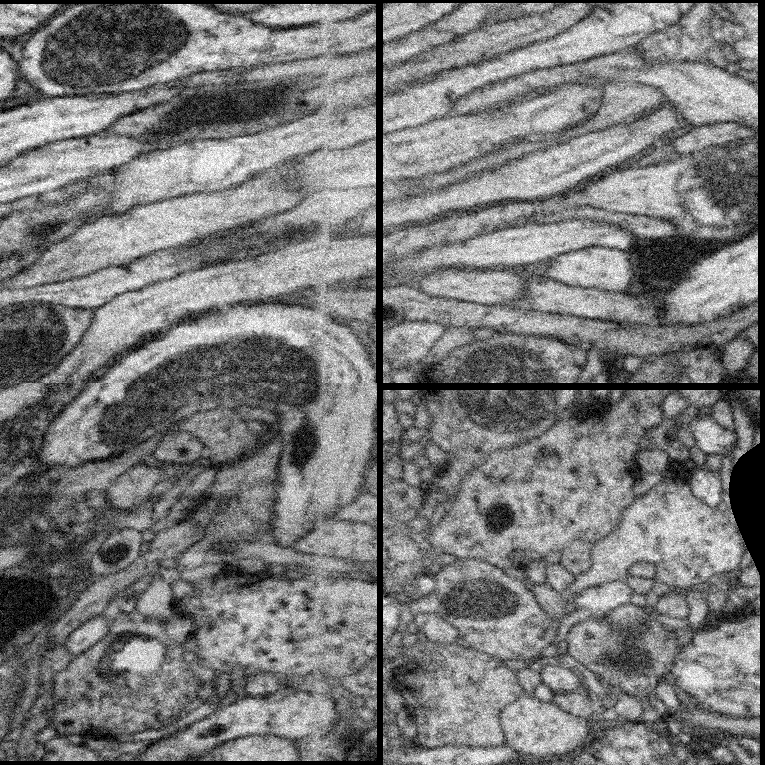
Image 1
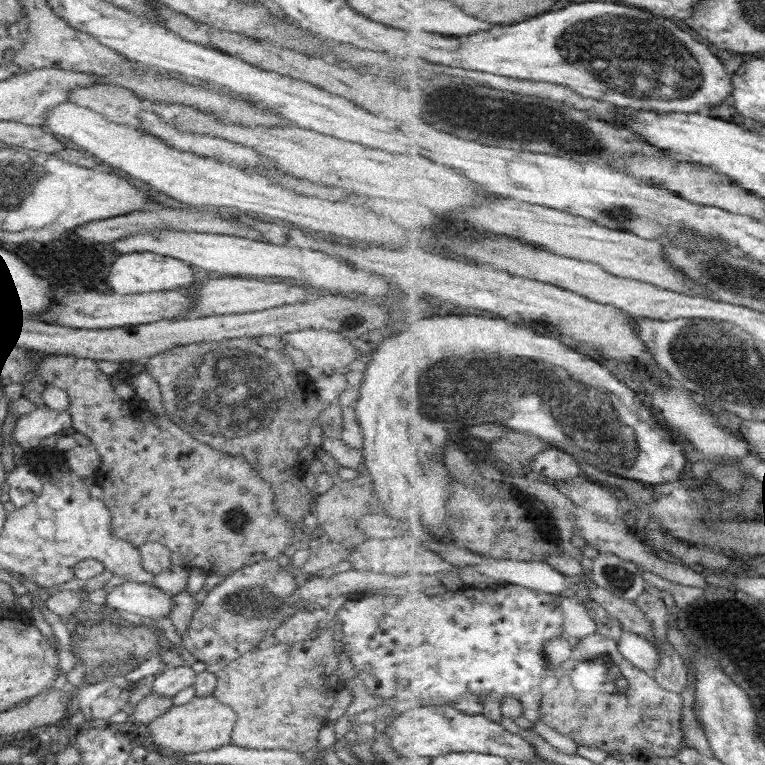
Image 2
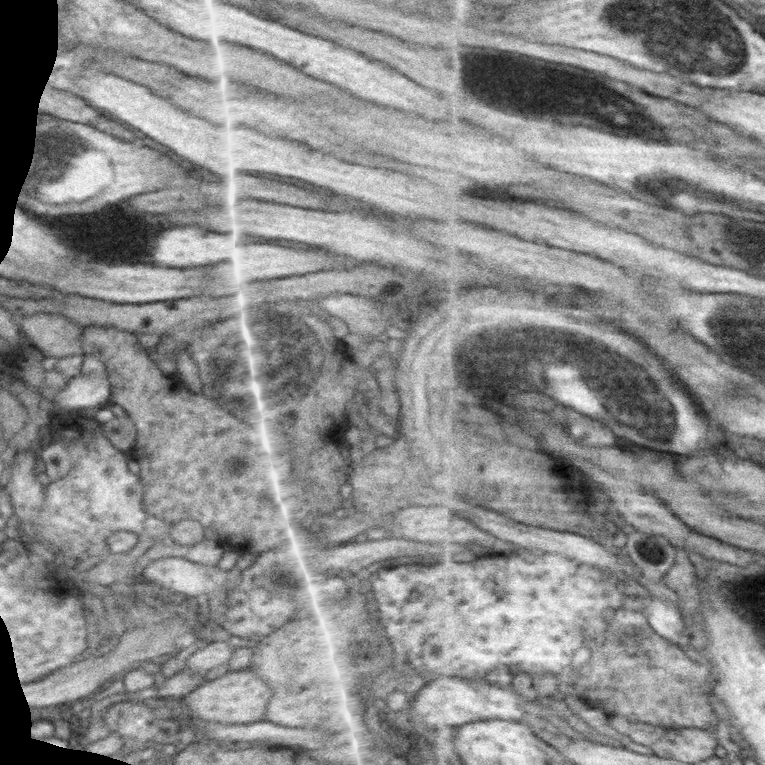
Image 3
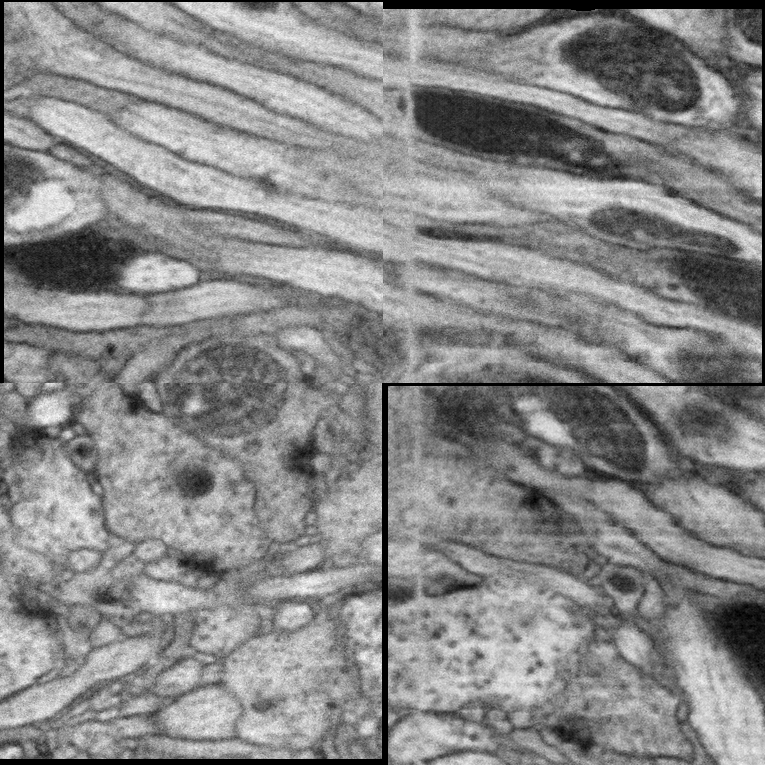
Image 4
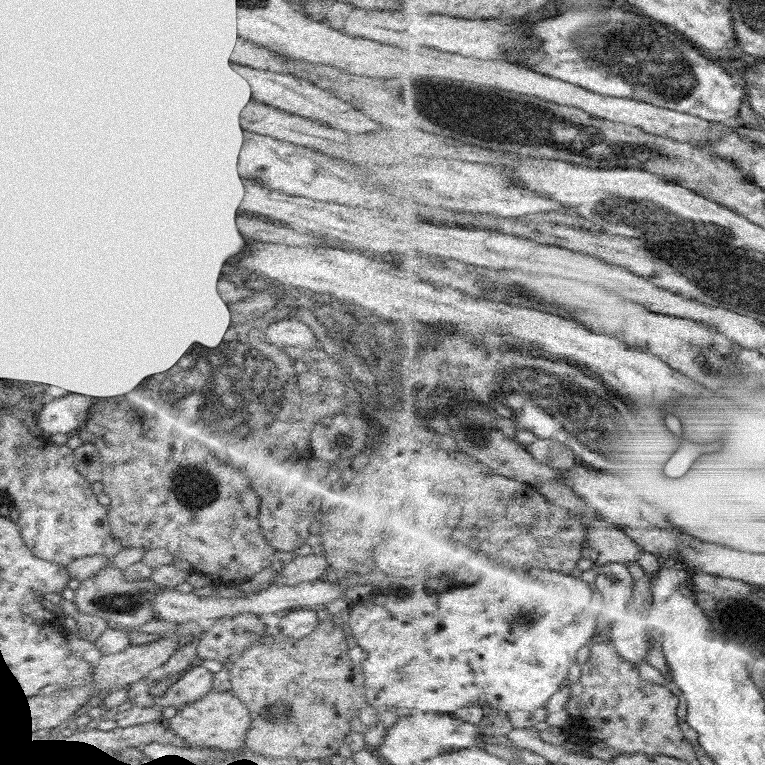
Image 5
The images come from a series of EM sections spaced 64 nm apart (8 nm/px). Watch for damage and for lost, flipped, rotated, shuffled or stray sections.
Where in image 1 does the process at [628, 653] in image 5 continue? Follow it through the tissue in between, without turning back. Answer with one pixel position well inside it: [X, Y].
[84, 635]

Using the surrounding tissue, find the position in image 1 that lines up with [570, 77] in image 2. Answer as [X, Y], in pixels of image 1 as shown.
[171, 65]

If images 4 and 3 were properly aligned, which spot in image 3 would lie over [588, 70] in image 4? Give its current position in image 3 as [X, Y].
[635, 33]

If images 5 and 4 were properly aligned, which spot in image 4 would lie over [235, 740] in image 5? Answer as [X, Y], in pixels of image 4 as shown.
[229, 731]

